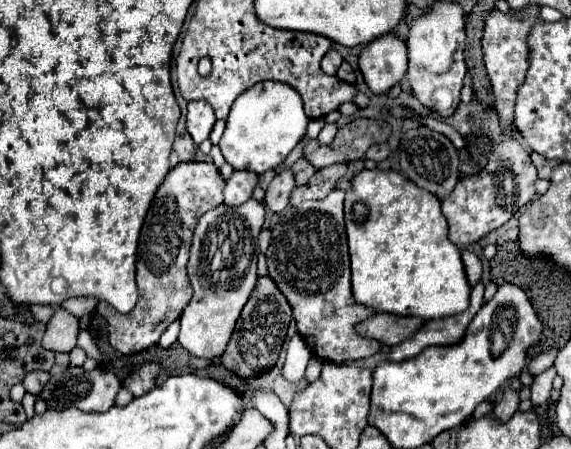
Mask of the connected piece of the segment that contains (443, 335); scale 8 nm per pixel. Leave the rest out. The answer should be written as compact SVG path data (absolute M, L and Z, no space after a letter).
M478 283L470 293L468 311L462 311L460 315L450 315L448 319L428 321L414 337L392 347L390 359L402 361L402 359L416 357L422 349L426 349L430 345L456 345L456 343L460 343L466 335L470 321L474 319L474 315L482 307L482 295L484 295L484 285Z

